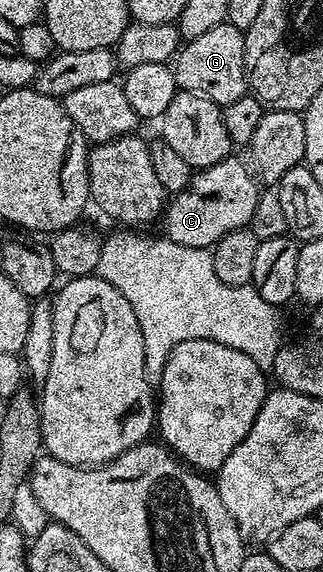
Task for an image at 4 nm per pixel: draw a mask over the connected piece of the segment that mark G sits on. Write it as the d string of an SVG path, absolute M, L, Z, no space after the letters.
M230 22L216 24L209 32L196 36L196 40L186 42L172 59L174 79L179 91L195 94L212 100L218 106L232 104L232 100L247 97L248 83L244 68L245 33Z

